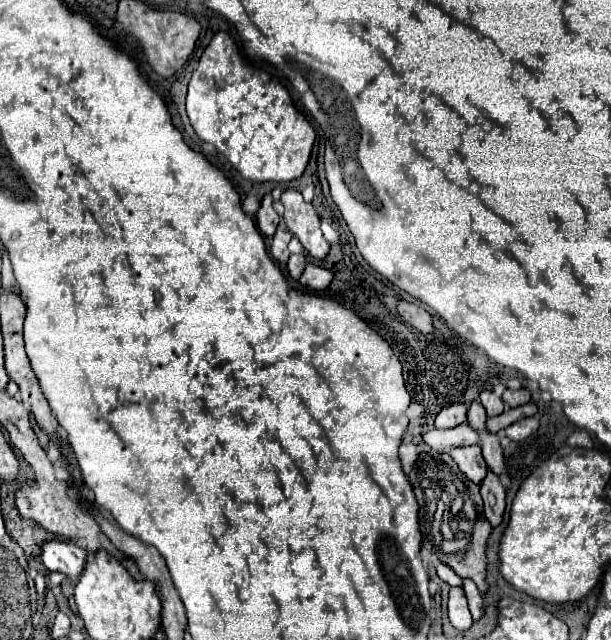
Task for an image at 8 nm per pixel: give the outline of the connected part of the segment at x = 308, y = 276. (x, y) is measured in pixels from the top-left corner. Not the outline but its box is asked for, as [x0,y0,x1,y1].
[300,262,334,292]

